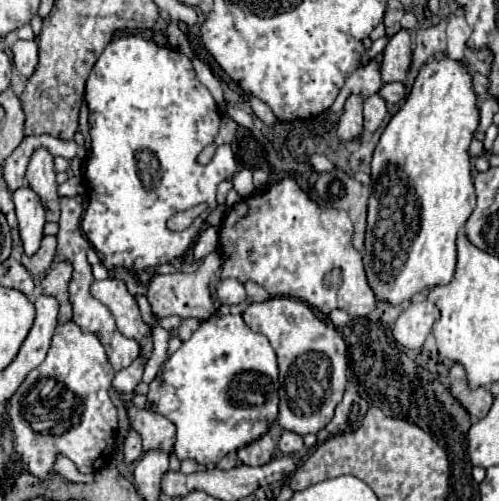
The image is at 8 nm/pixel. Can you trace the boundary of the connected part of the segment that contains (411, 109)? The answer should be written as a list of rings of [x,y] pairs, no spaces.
[[[448,56],[420,66],[404,106],[384,128],[372,160],[372,196],[368,204],[366,250],[362,256],[368,284],[376,290],[376,298],[400,304],[426,288],[452,280],[456,266],[456,234],[476,206],[468,148],[478,124],[480,112],[468,66]]]

